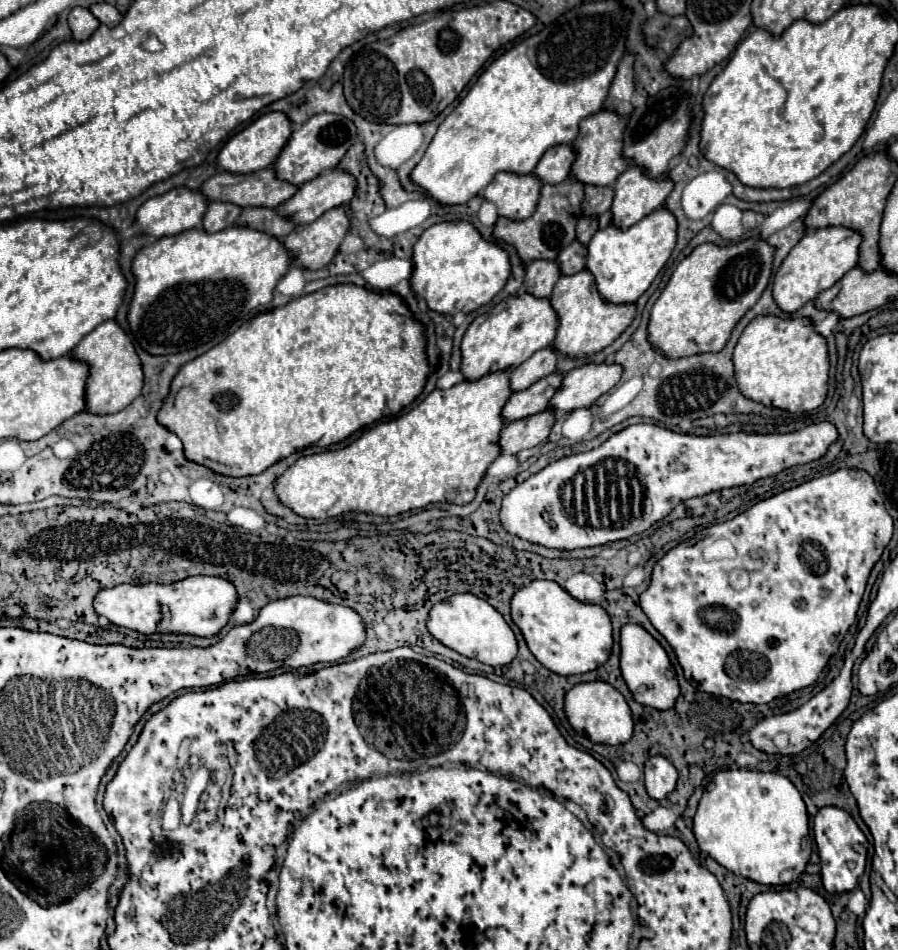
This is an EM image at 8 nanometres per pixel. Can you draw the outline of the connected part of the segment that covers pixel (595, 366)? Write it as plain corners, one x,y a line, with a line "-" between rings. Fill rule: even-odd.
586,363
564,375
564,381
556,395
550,399
550,407
558,413
590,407
596,399
608,393
622,377
618,363

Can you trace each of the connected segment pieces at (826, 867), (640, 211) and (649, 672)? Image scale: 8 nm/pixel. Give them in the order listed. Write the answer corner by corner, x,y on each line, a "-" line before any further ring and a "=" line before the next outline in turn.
822,807
818,815
814,817
814,839
818,845
818,855
820,855
820,875
824,889
828,893
844,893
852,891
858,885
860,875
864,873
866,867
866,849
868,841
864,833
858,829
854,819
838,807
=
628,167
614,185
612,223
622,229
638,223
642,217
662,207
666,195
670,195
670,187
674,187
674,183
670,183
668,175
662,179
646,179
642,167
=
628,623
620,629
620,673
622,673
622,679
626,681
632,697
646,707
670,709
670,707
674,707
674,703
680,695
680,687
676,681
676,673
670,665
668,653
640,625

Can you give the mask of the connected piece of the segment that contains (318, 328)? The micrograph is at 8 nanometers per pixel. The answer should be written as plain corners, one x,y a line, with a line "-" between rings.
352,283
330,285
324,287
316,293
292,299
290,303
276,307
272,311
256,315
252,321
242,323
236,333
228,335
222,343
212,347
210,351
198,355
196,359
188,361
186,365
180,367
178,375
172,381
172,397
174,397
174,409
168,409
168,399
164,407
158,413
158,421
168,427
172,433
176,433
182,443
184,443
184,455
190,461
196,461
200,465
210,467
214,473
220,475
230,475
230,477
244,477
244,475
256,475
274,465
276,461
296,453
298,449
310,447
310,445
320,445
328,447
332,443
344,441
350,437
354,431
372,425
378,419
396,415
402,411
406,405
410,405
424,389
428,379
428,357
426,357
426,335
424,335
424,325
414,319
412,311
408,305
402,301
400,295
388,293
388,291
373,291
366,287
359,287

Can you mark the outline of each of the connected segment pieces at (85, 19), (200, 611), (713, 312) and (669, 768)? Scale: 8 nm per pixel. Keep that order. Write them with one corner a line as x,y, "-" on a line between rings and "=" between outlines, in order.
74,7
68,15
68,25
72,29
72,37
76,41
86,41
100,25
98,19
94,19
94,15
90,15
88,9
84,7
=
186,577
182,581
160,585
160,583
122,583
118,587
104,587
94,597
94,611
104,615
110,623
118,627
128,627
140,633
188,633
198,637
218,635
218,631
228,623
228,617
238,601
236,589
230,581
222,577
=
752,237
724,247
714,243
698,245
674,269
666,289
662,291
660,299
654,303
650,325
648,325
648,341
670,359
678,359
678,357
686,357
702,351
720,351
730,339
730,333
740,321
740,317
760,299
762,291
766,289
772,275
774,253
776,253
776,247
772,247
764,239
752,241
=
654,755
644,763
644,785
652,799
666,799
676,787
676,779
678,771
666,757

